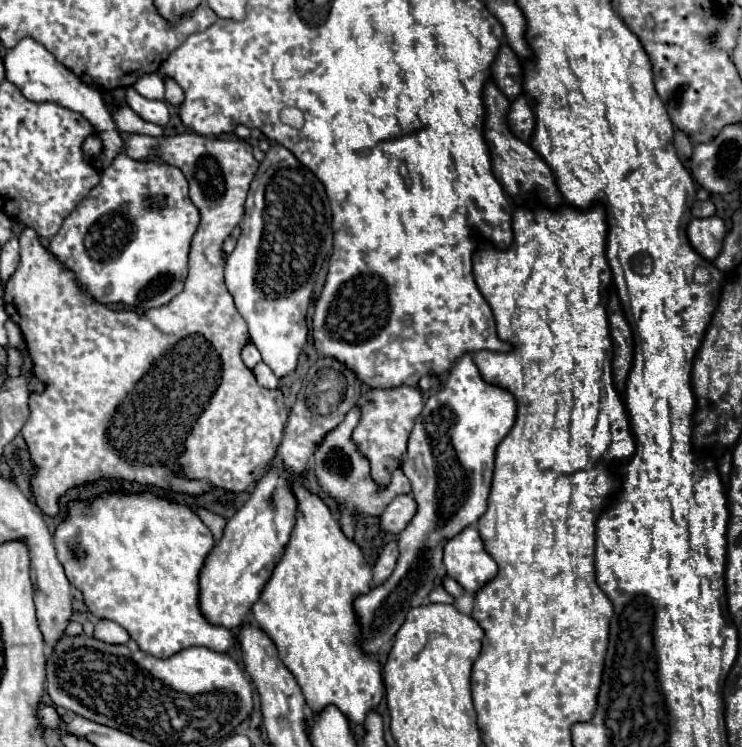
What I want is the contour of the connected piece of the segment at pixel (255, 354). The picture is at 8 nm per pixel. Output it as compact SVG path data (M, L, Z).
M248 342L248 344L244 346L244 350L242 350L242 360L244 360L244 364L246 364L250 370L260 362L260 352L258 352L258 348L256 348L252 342Z

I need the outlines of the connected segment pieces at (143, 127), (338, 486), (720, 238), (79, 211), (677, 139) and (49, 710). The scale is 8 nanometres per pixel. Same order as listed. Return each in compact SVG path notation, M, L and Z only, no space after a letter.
M122 106L120 110L114 110L112 116L114 116L114 122L116 122L118 130L122 130L122 132L146 134L146 136L162 136L164 134L162 126L142 120L130 106Z
M352 408L344 422L332 430L324 442L320 444L320 448L314 452L314 474L318 476L318 482L322 486L322 490L326 494L330 494L332 498L336 498L344 508L342 508L342 532L346 534L346 538L354 538L354 514L370 514L370 516L380 516L384 512L384 508L394 500L394 496L398 494L408 494L410 492L410 480L404 476L402 470L396 470L392 474L392 482L380 490L372 478L370 478L370 468L368 468L368 460L364 460L364 456L360 456L356 444L352 444L350 436L354 426L360 420L360 412L358 408Z
M710 216L710 218L692 218L686 228L686 236L690 246L708 262L712 262L720 250L726 236L726 226L722 218Z
M120 152L102 172L102 180L88 192L72 214L64 220L60 232L50 240L46 250L74 272L78 284L100 304L126 304L136 310L150 310L168 304L180 294L188 274L190 240L196 232L196 206L188 198L184 174L160 160L134 160Z
M676 132L676 136L674 136L674 148L676 148L678 158L682 162L690 160L690 156L692 156L692 142L688 140L688 136L684 132Z
M40 706L40 722L42 726L48 726L48 728L60 726L60 718L52 706Z

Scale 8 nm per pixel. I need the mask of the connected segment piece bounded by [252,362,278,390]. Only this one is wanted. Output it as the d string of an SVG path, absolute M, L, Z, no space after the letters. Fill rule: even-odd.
M260 362L252 372L254 372L254 376L256 376L256 380L258 380L260 386L270 388L270 390L278 388L278 378L274 376L274 372L272 372L264 362Z

